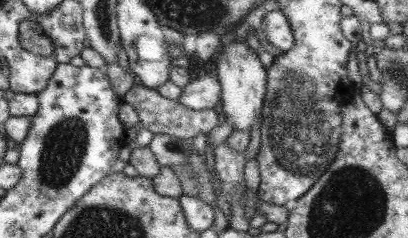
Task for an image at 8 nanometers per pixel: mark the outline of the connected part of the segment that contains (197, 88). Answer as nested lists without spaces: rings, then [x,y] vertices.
[[[208,72],[199,78],[190,80],[188,85],[182,88],[182,95],[179,97],[178,103],[181,103],[186,109],[202,111],[212,109],[220,103],[220,100],[219,80],[215,73]]]

